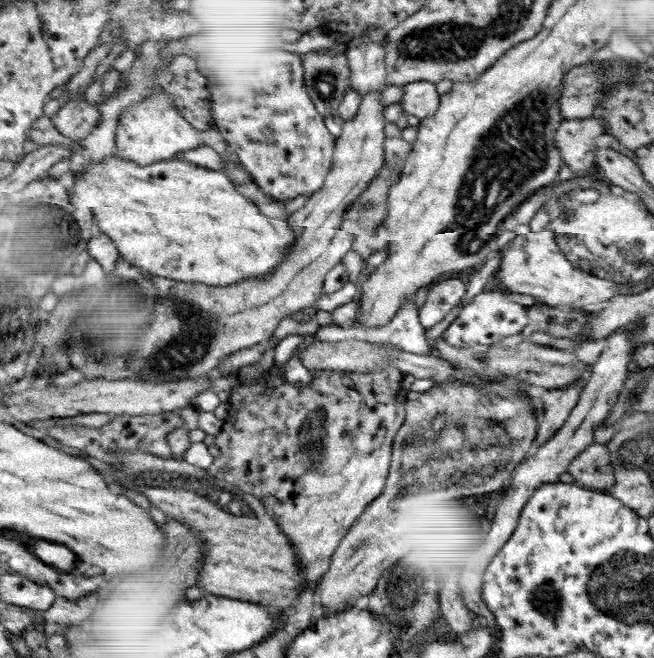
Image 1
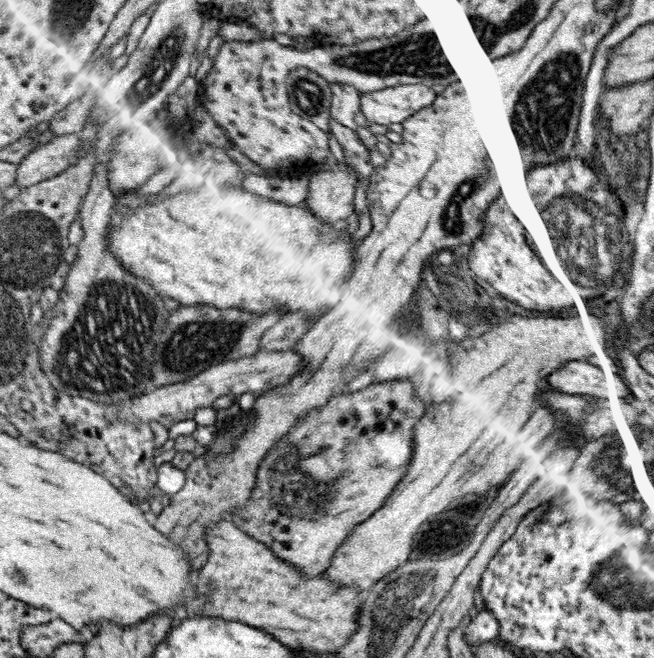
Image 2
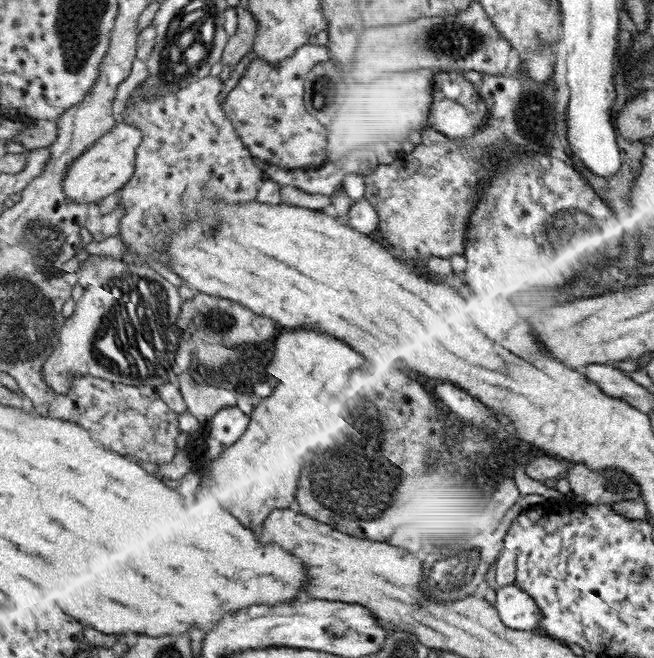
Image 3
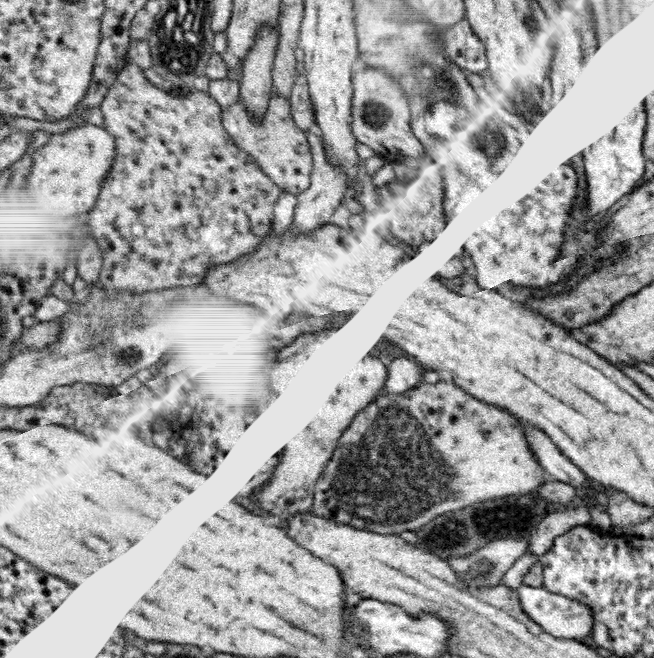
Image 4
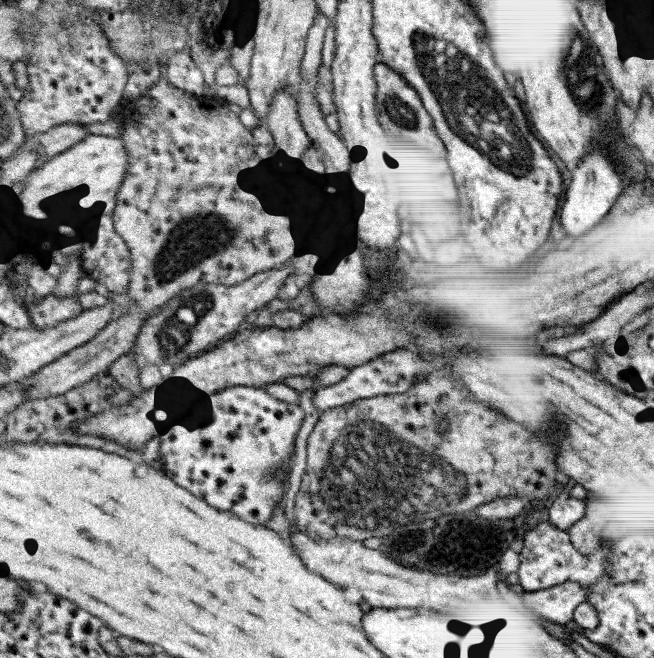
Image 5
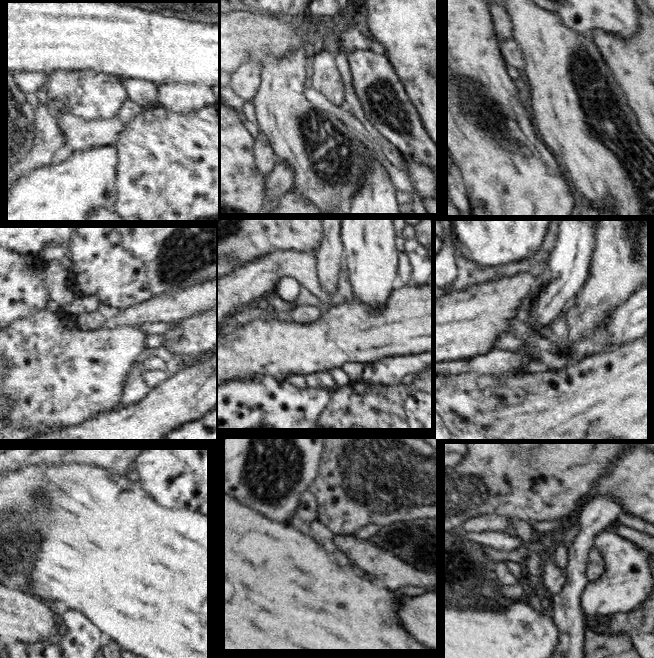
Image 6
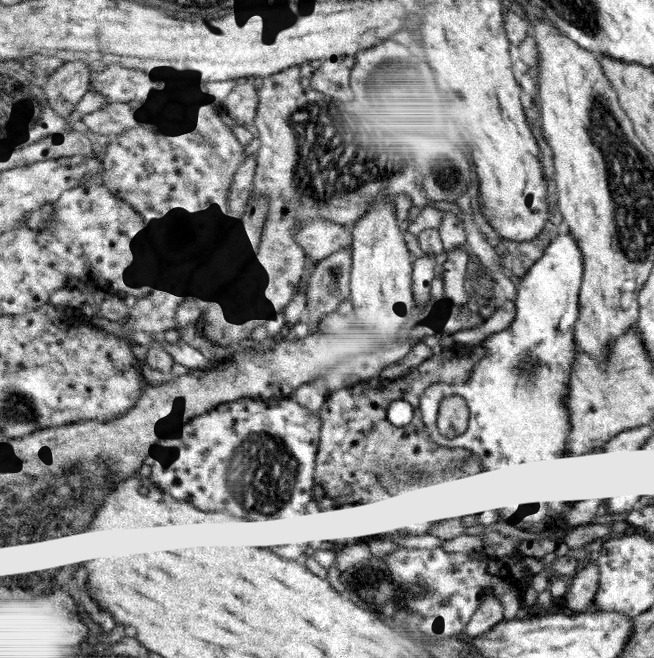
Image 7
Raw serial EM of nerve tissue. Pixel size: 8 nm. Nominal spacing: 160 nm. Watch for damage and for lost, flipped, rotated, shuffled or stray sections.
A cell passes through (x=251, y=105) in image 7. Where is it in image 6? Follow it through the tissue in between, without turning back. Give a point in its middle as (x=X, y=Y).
(x=247, y=80)

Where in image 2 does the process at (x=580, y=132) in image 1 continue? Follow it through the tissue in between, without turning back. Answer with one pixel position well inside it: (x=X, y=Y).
(x=626, y=110)

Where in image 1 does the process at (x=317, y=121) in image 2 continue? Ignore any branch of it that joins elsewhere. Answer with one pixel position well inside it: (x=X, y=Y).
(x=328, y=75)

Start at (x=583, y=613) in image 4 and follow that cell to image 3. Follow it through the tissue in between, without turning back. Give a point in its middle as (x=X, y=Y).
(x=515, y=610)

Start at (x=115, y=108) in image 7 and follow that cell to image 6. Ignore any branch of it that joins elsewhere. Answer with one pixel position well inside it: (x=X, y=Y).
(x=80, y=134)

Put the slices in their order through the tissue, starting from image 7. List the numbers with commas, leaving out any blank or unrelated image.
7, 6, 5, 4, 3, 2, 1

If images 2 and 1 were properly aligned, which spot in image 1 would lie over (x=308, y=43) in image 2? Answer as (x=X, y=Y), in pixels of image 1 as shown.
(x=335, y=43)

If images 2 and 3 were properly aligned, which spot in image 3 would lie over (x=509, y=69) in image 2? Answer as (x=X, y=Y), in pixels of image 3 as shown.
(x=489, y=79)

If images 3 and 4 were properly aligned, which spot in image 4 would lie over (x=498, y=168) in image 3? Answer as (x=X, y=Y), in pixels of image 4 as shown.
(x=490, y=156)

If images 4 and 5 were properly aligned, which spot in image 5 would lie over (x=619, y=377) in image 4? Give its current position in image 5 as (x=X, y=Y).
(x=592, y=377)

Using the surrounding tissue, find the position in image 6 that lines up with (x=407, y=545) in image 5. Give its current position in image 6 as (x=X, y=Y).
(x=416, y=534)

